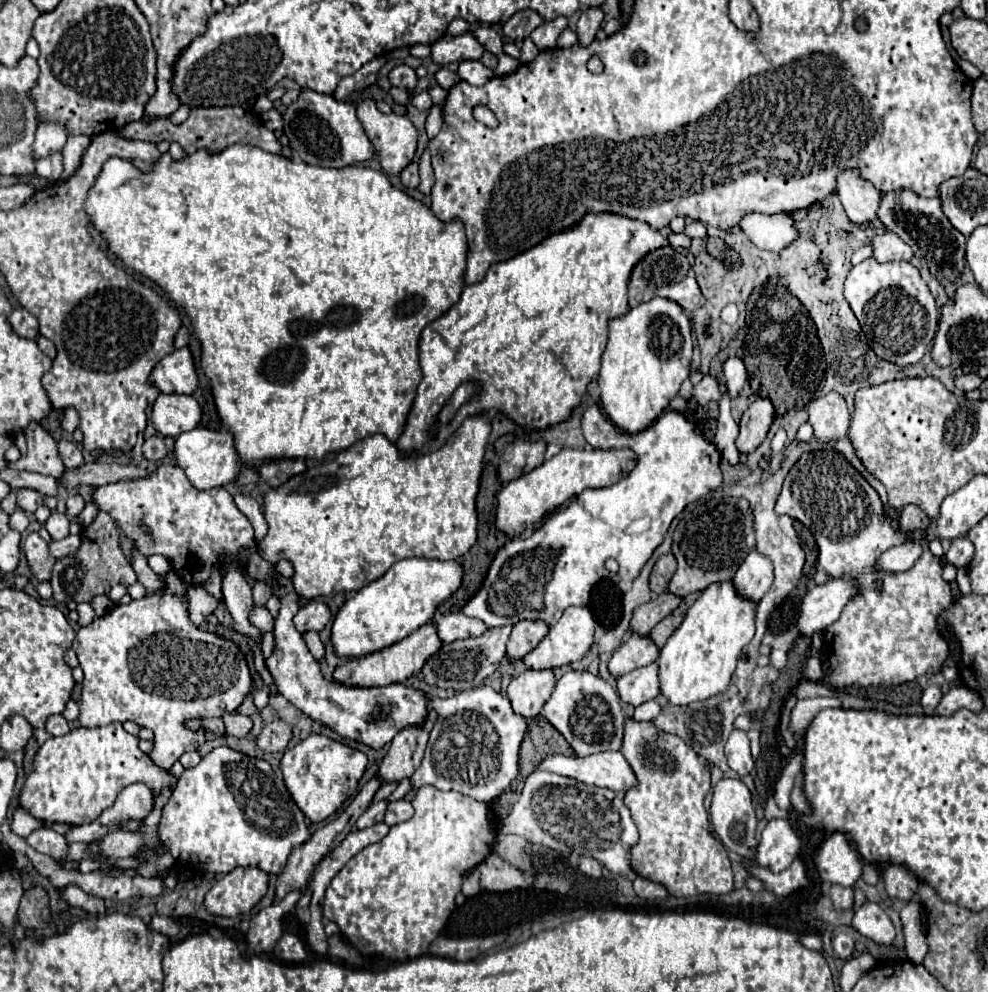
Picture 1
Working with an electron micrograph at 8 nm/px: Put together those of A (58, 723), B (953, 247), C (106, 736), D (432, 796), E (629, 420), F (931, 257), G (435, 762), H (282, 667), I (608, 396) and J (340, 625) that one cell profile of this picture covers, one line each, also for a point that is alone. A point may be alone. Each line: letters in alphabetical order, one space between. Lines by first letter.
A
B F
C
D
E I
G
H
J

